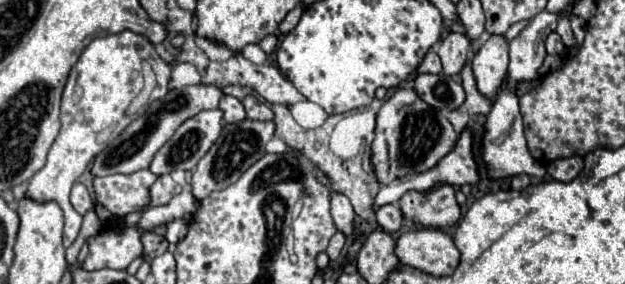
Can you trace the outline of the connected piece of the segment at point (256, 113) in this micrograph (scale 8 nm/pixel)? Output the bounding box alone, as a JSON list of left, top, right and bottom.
[243,96,273,120]

